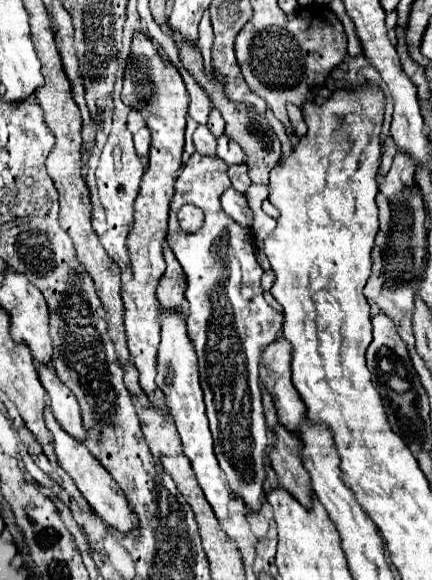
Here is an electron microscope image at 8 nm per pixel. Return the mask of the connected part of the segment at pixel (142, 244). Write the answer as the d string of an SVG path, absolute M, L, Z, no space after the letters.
M135 33L131 57L125 69L125 83L121 91L121 99L125 105L139 109L143 119L147 119L147 127L151 131L151 161L141 179L141 191L135 201L135 225L127 237L133 281L127 283L121 291L125 303L125 333L127 333L127 347L133 355L133 363L139 371L141 389L147 393L149 401L157 409L165 407L165 395L157 387L157 343L161 331L161 313L157 301L157 285L165 271L163 259L163 243L167 235L167 215L169 205L173 201L177 171L181 169L181 155L185 143L185 115L189 105L189 95L185 91L185 83L179 71L171 65L165 65L157 49L153 47L151 39L143 33Z

